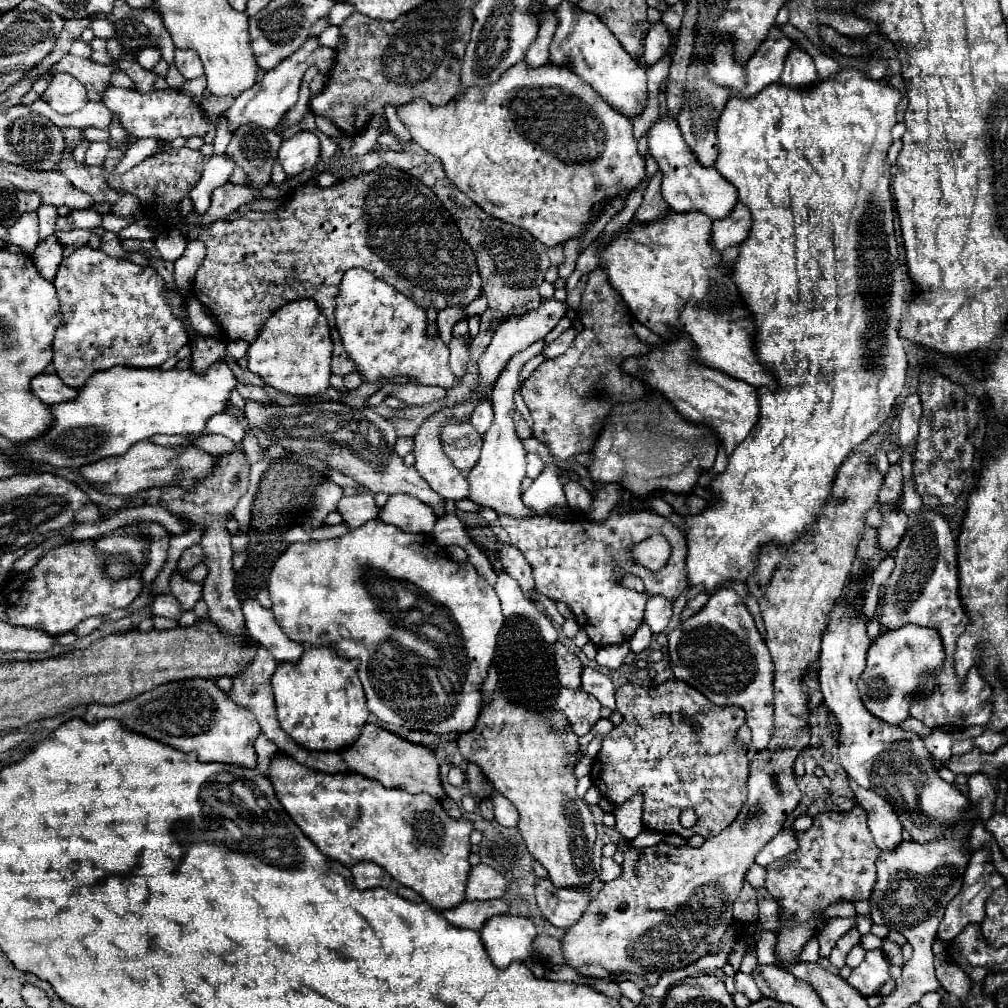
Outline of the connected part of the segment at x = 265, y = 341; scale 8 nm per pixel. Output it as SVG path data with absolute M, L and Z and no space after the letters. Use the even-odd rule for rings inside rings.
M297 299L293 303L285 303L265 321L263 329L259 331L259 337L249 345L249 353L247 353L249 371L259 375L265 381L265 385L269 385L281 393L295 395L295 397L311 397L311 395L323 393L331 387L331 383L329 383L331 351L333 351L333 343L331 343L329 323L327 323L325 315L321 313L321 309L317 307L317 303L313 299Z

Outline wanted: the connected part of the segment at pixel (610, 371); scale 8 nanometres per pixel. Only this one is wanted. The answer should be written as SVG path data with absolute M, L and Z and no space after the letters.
M601 269L589 273L579 311L583 329L571 347L563 355L539 365L521 385L521 395L533 417L533 435L551 447L557 461L591 453L609 411L619 403L641 399L647 391L643 381L621 371L619 361L631 355L643 355L649 345L641 343L633 333L627 305L609 285Z

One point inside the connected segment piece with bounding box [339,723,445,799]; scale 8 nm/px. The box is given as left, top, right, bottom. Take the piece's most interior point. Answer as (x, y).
(378, 754)

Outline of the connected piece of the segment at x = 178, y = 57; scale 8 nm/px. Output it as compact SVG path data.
M175 51L175 65L185 79L201 77L201 59L193 51Z

